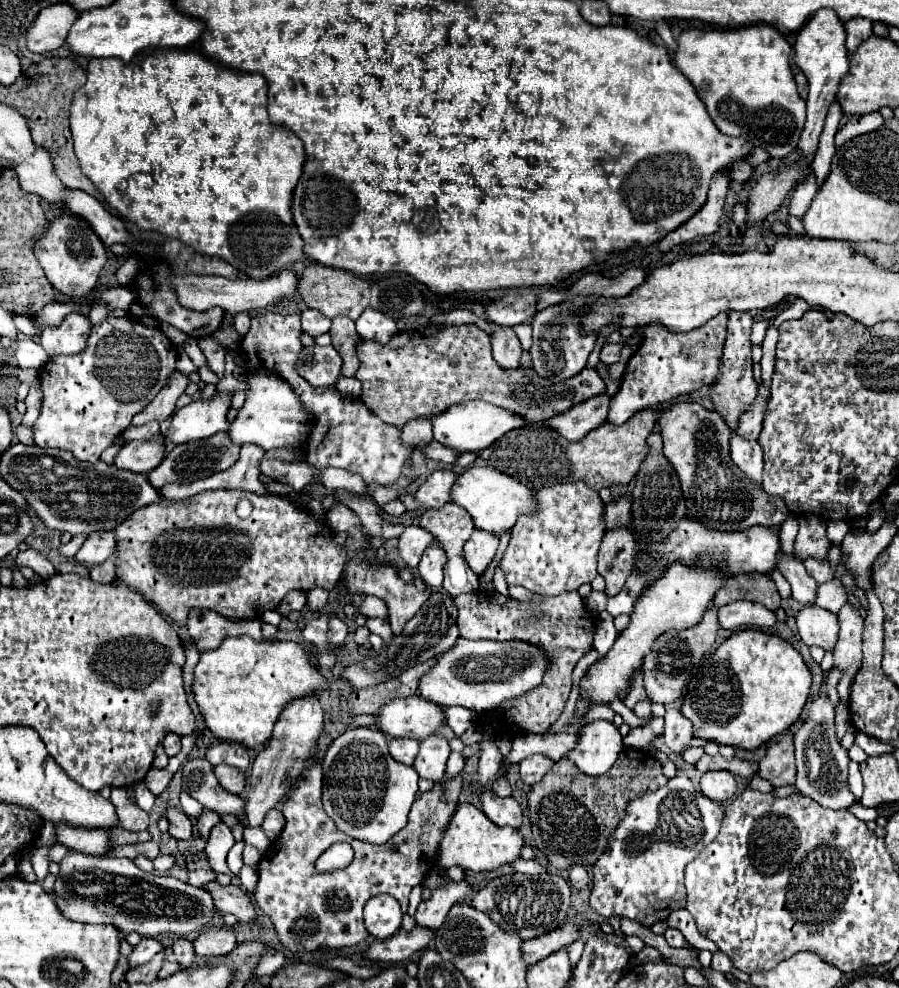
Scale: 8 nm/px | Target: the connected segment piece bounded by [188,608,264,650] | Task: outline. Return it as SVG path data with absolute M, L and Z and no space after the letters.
M190 610L188 612L188 630L190 638L196 642L198 650L218 648L224 636L248 634L254 640L264 640L262 620L242 620L230 622L228 618L216 614L214 610Z

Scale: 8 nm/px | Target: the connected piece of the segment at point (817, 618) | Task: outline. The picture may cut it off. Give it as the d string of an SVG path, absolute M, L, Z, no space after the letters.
M804 606L798 616L798 634L800 640L808 646L820 646L828 652L834 650L836 636L838 636L838 616L830 610L824 610L820 606Z

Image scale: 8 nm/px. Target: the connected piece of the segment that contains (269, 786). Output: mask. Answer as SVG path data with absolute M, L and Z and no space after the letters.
M316 694L294 698L290 704L286 704L282 714L278 716L270 742L256 756L250 768L248 800L246 800L246 818L248 818L246 826L248 828L262 826L266 812L278 806L278 802L288 794L288 790L292 788L296 778L302 774L302 770L306 770L308 758L314 756L314 746L322 732L322 726L324 726L324 712Z

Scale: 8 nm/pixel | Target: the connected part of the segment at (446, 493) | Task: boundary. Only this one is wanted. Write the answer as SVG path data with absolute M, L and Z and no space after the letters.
M438 470L428 476L428 480L418 488L418 504L426 508L440 508L452 502L450 490L456 482L458 474L452 470Z

